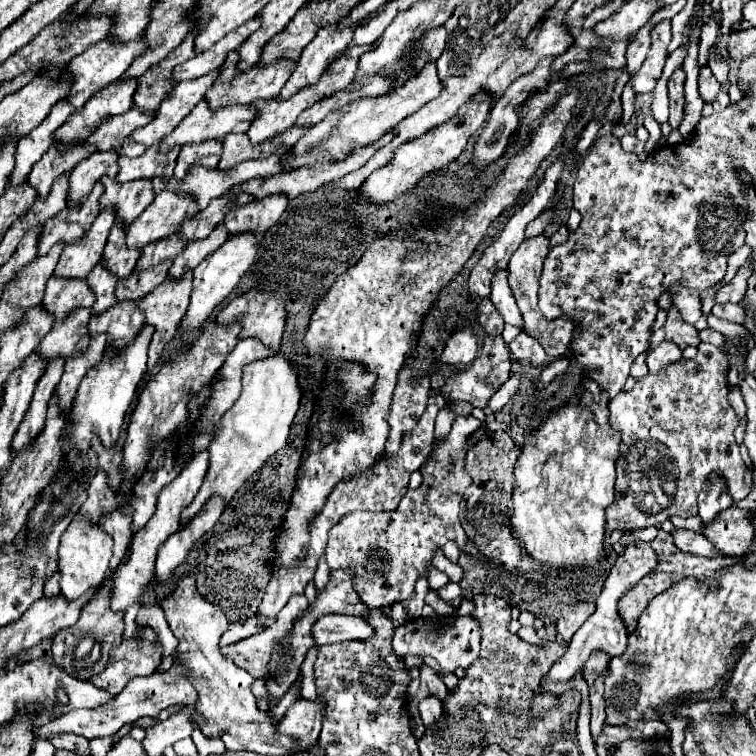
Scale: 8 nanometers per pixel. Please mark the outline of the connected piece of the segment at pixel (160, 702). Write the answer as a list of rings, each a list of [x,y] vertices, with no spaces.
[[[173,666],[169,672],[155,672],[155,674],[145,676],[145,678],[133,678],[123,688],[123,692],[109,704],[91,708],[91,710],[69,710],[65,714],[57,716],[53,722],[37,728],[37,738],[47,738],[49,732],[73,732],[73,734],[85,736],[87,740],[113,736],[125,724],[131,724],[131,722],[135,722],[139,718],[145,718],[145,716],[157,718],[159,712],[169,708],[169,706],[175,706],[175,704],[191,706],[195,700],[197,700],[197,692],[193,690],[193,686],[189,686],[189,682],[185,682],[185,678]]]

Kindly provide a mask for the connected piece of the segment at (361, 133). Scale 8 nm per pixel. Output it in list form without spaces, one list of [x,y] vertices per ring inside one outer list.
[[[429,60],[429,62],[425,62],[423,70],[417,76],[409,78],[401,88],[397,88],[389,94],[385,92],[375,98],[357,98],[355,102],[349,102],[343,108],[327,114],[323,118],[323,122],[313,126],[309,130],[309,134],[305,134],[305,138],[301,138],[301,142],[297,142],[293,146],[291,160],[283,162],[283,172],[289,172],[299,166],[315,166],[315,164],[331,160],[331,158],[333,160],[345,158],[345,154],[349,154],[351,150],[379,140],[383,134],[393,130],[403,118],[407,118],[415,110],[419,110],[429,100],[437,98],[441,94],[441,90],[443,90],[443,84],[437,76],[435,62]]]

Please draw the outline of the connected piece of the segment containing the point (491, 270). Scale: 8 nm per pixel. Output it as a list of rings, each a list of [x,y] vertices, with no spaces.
[[[557,160],[547,172],[545,172],[545,178],[543,178],[543,182],[539,184],[539,188],[537,188],[537,192],[533,194],[533,198],[529,200],[529,204],[527,206],[523,206],[511,220],[509,220],[509,224],[505,226],[505,230],[503,230],[503,234],[483,252],[483,256],[481,256],[481,260],[475,264],[475,268],[471,270],[471,276],[469,276],[469,290],[471,290],[471,296],[473,298],[485,298],[485,296],[489,296],[489,282],[491,282],[491,278],[493,278],[493,274],[497,272],[497,270],[503,270],[503,268],[507,268],[507,264],[509,264],[509,258],[513,256],[513,252],[517,250],[517,246],[523,242],[523,238],[525,238],[525,226],[531,222],[531,220],[535,220],[543,210],[545,210],[545,206],[553,200],[553,196],[555,196],[555,186],[557,186],[557,180],[559,180],[559,176],[561,176],[561,170],[563,170],[563,162],[561,160]]]

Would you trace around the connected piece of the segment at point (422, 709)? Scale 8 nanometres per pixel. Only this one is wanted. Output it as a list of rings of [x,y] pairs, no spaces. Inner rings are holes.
[[[427,696],[419,702],[419,714],[425,726],[431,726],[441,716],[441,700],[437,696]]]

